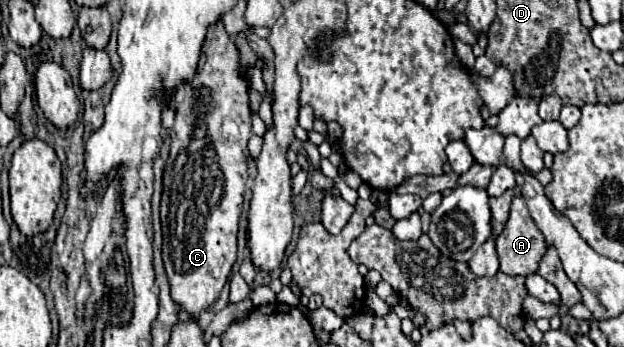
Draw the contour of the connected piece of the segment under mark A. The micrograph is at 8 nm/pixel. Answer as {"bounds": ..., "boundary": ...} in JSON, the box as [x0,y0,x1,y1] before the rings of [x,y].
{"bounds":[496,194,548,276],"boundary":[[[516,194],[512,200],[512,210],[510,210],[506,228],[502,230],[500,236],[496,236],[496,250],[498,250],[498,258],[500,258],[500,270],[508,276],[534,274],[538,270],[542,256],[548,250],[546,238],[544,238],[544,234],[540,234],[538,226],[532,222],[532,216],[528,214],[528,206],[526,206],[522,194]]]}

